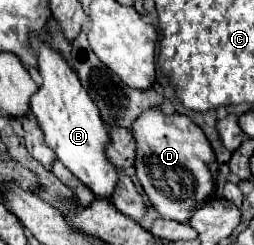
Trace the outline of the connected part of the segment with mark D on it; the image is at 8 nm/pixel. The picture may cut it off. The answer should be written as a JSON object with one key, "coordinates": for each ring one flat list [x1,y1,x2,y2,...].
{"coordinates":[[161,109,145,111,131,131,137,139,137,177,151,205,161,217,187,223,191,211,213,193,213,169,217,169,217,159,211,143,187,115,167,117]]}

